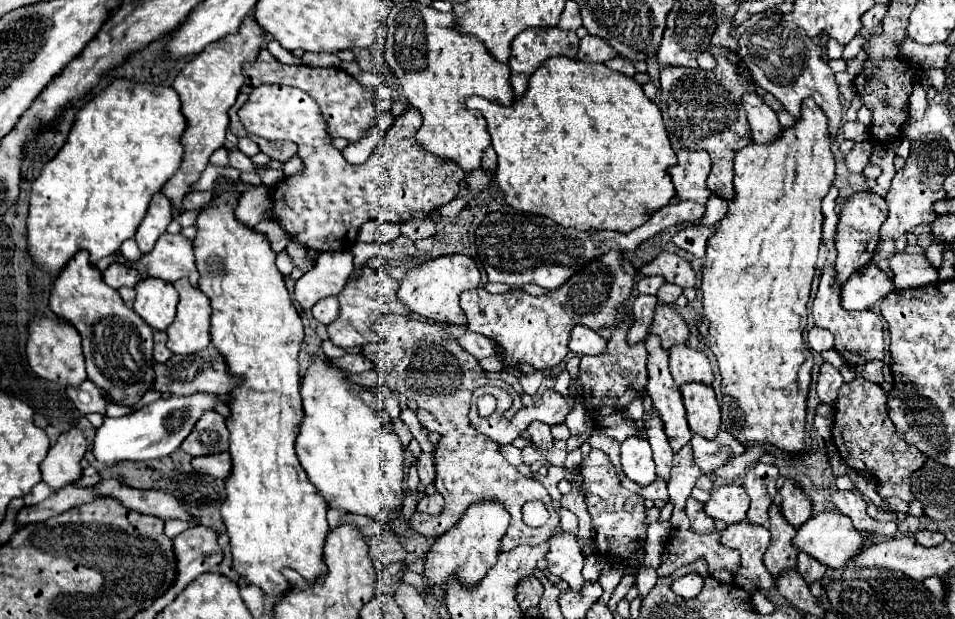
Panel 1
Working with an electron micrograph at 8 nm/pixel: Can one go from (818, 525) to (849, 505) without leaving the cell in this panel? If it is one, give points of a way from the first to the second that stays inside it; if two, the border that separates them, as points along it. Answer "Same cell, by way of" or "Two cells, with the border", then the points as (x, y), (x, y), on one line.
Two cells, with the border (834, 509), (848, 516), (855, 525), (855, 528), (865, 532), (877, 533), (878, 535)

